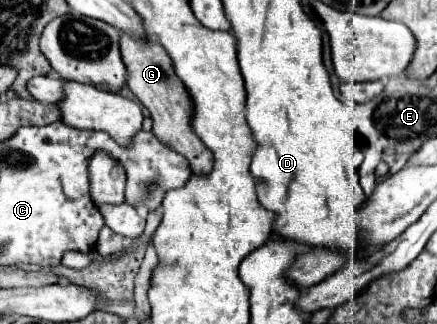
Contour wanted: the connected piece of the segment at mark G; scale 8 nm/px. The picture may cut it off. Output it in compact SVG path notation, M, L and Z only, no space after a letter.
M121 33L121 55L129 71L127 85L133 91L133 95L149 109L153 119L153 133L157 135L157 139L161 139L165 147L183 155L191 165L191 173L209 173L213 161L211 151L201 143L201 139L191 127L193 99L189 91L185 91L185 85L177 79L167 51L157 41L135 41L129 35Z

